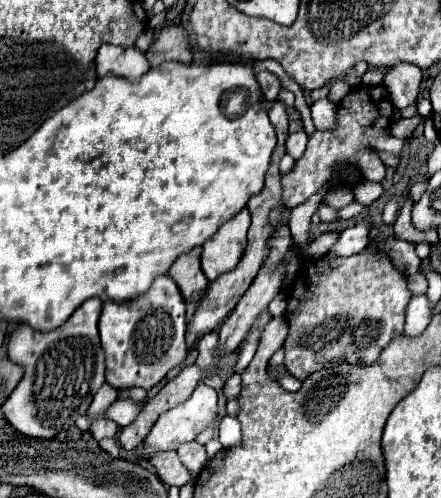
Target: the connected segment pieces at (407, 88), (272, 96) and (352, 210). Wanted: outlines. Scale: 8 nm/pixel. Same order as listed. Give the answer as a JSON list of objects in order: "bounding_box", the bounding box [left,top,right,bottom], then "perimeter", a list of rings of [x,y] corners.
[{"bounding_box":[383,64,421,110],"perimeter":[[[397,64],[385,74],[383,84],[389,90],[391,102],[397,108],[405,110],[407,106],[417,102],[421,86],[421,70],[415,68],[415,64]]]},{"bounding_box":[257,72,281,102],"perimeter":[[[259,72],[259,74],[257,74],[257,82],[259,82],[261,90],[263,90],[263,96],[265,96],[269,102],[277,100],[277,94],[279,94],[279,90],[281,90],[281,82],[279,82],[279,78],[277,78],[275,74],[271,74],[271,72]]]},{"bounding_box":[335,201,363,222],"perimeter":[[[353,201],[351,204],[337,212],[337,218],[335,218],[335,222],[343,222],[343,220],[349,220],[353,218],[353,216],[360,214],[363,211],[363,208],[363,205],[359,204],[357,201]]]}]

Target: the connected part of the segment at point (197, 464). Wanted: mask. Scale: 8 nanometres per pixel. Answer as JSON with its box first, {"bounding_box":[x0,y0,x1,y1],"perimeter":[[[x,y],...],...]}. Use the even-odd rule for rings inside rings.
{"bounding_box":[181,442,207,482],"perimeter":[[[191,442],[191,444],[183,444],[181,446],[181,462],[183,466],[189,470],[191,474],[191,482],[195,482],[195,478],[199,476],[199,472],[207,466],[207,454],[205,448],[199,442]]]}

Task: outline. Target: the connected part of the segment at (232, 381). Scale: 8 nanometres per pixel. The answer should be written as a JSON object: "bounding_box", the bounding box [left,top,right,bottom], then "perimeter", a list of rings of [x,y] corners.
{"bounding_box":[225,372,243,398],"perimeter":[[[235,372],[235,374],[231,374],[229,376],[229,380],[225,382],[225,396],[227,398],[237,398],[239,394],[241,394],[241,376],[243,376],[243,372]]]}

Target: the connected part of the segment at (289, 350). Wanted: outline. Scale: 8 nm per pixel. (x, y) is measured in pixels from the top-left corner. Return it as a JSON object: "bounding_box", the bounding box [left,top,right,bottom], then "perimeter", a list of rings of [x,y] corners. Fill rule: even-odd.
{"bounding_box":[285,252,411,380],"perimeter":[[[359,252],[349,258],[333,260],[313,260],[307,262],[287,306],[287,324],[289,336],[285,340],[285,370],[297,380],[305,380],[311,372],[333,366],[333,362],[353,362],[353,364],[371,364],[379,358],[381,350],[393,340],[393,336],[403,332],[403,316],[411,292],[405,286],[405,276],[399,274],[387,258],[369,256]]]}

